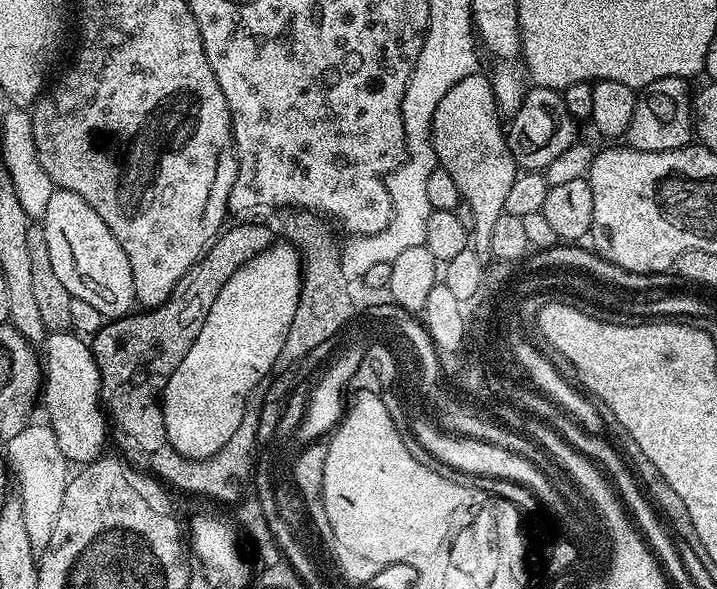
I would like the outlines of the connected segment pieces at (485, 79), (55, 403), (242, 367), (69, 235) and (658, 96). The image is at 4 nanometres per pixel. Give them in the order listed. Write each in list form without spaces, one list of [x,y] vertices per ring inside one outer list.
[[[477,74],[462,78],[462,82],[454,82],[450,90],[446,90],[446,98],[438,102],[438,110],[434,110],[432,119],[432,145],[436,151],[436,162],[439,167],[454,178],[460,191],[463,205],[472,214],[470,216],[470,247],[474,254],[478,254],[478,262],[482,265],[490,263],[494,257],[490,238],[494,235],[494,225],[498,218],[505,213],[506,196],[510,194],[510,188],[518,175],[518,165],[512,156],[506,135],[506,124],[502,119],[502,113],[498,102],[494,98],[491,79],[487,75]]]
[[[71,330],[48,332],[42,348],[48,351],[48,357],[42,360],[42,404],[44,400],[50,436],[56,439],[55,451],[76,466],[91,464],[105,451],[106,412],[101,401],[99,368],[89,341]]]
[[[273,242],[268,248],[250,258],[230,282],[222,286],[210,314],[202,325],[202,332],[194,346],[186,352],[183,369],[176,373],[169,387],[168,441],[178,454],[197,462],[211,460],[230,442],[234,430],[244,420],[248,398],[267,381],[270,366],[277,362],[287,332],[295,318],[301,289],[302,259],[299,249],[289,242]]]
[[[56,188],[50,202],[46,205],[42,223],[46,234],[46,246],[50,249],[50,263],[54,265],[54,271],[58,273],[62,286],[70,290],[72,299],[90,302],[90,306],[102,310],[105,318],[129,315],[136,304],[134,274],[130,274],[130,258],[126,258],[126,250],[118,246],[118,238],[110,234],[110,226],[106,226],[106,222],[102,222],[98,214],[94,214],[86,198],[65,188]]]
[[[671,76],[670,78],[658,78],[656,82],[650,82],[645,88],[639,89],[634,118],[626,133],[627,147],[647,152],[661,152],[662,150],[678,150],[693,143],[694,92],[693,89],[688,89],[688,84],[689,81],[683,76]]]

